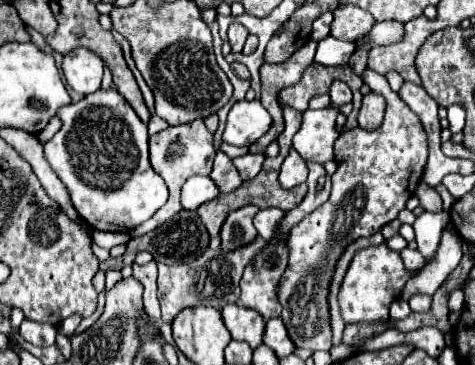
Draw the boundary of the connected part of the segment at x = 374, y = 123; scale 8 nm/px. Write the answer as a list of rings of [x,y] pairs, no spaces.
[[[370,92],[368,96],[364,96],[364,104],[362,110],[358,114],[358,124],[360,128],[378,128],[382,124],[384,118],[384,110],[386,110],[386,100],[374,92]]]

